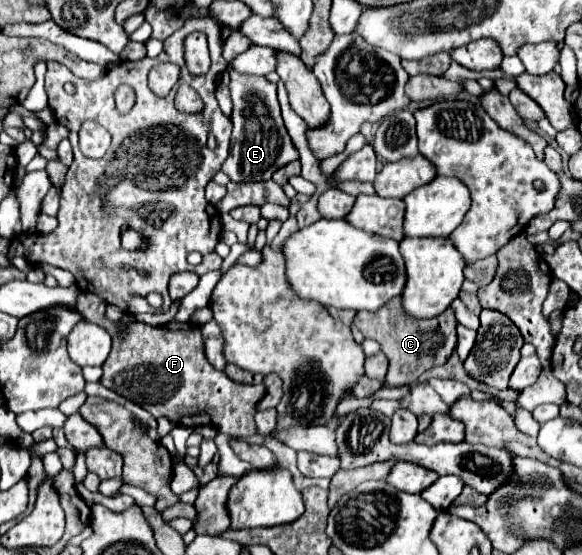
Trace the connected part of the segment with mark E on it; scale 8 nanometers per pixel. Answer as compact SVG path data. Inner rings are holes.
M229 69L229 73L231 73L229 87L233 99L233 115L231 115L233 135L229 145L229 159L223 163L221 171L225 171L235 183L267 181L279 167L297 159L297 149L293 147L281 119L277 87L275 83L269 83L265 77L241 75L233 69Z

